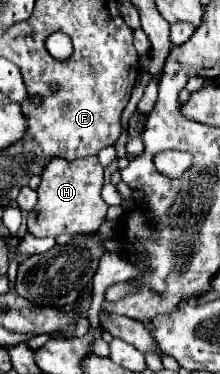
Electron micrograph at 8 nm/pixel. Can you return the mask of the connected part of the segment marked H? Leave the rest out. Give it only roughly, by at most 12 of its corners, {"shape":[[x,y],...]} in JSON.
{"shape":[[97,157],[51,159],[29,233],[95,233],[105,221]]}

